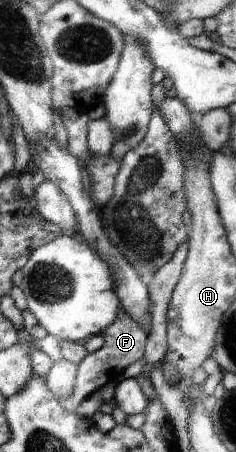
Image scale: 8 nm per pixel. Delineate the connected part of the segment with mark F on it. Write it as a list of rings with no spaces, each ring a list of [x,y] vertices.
[[[123,311],[117,315],[113,325],[109,325],[102,333],[105,337],[105,343],[99,351],[90,353],[81,360],[77,366],[77,375],[75,387],[71,397],[63,401],[65,409],[75,413],[77,407],[81,405],[92,393],[99,391],[105,384],[114,382],[118,375],[123,373],[129,365],[142,360],[147,352],[148,333],[133,319],[127,312]]]

